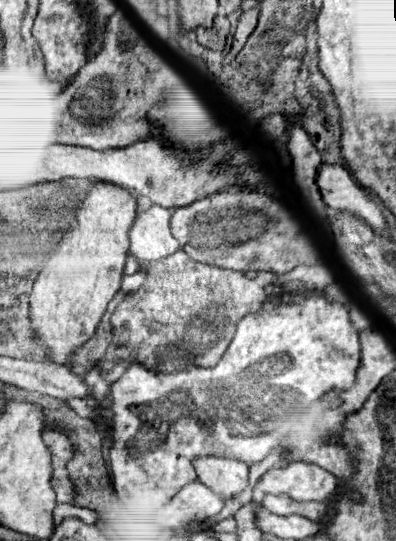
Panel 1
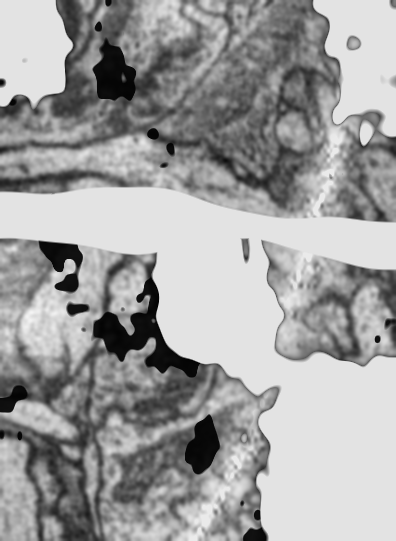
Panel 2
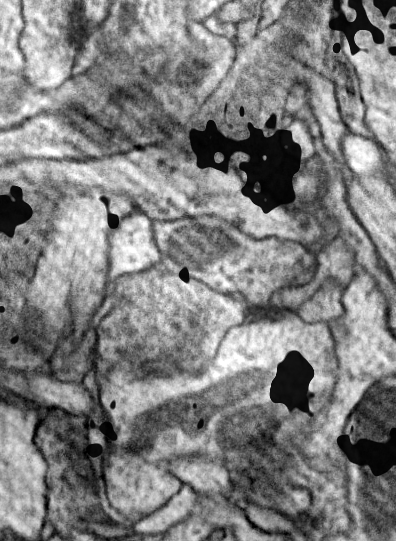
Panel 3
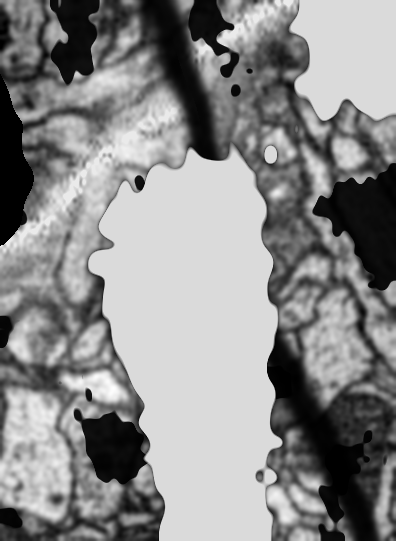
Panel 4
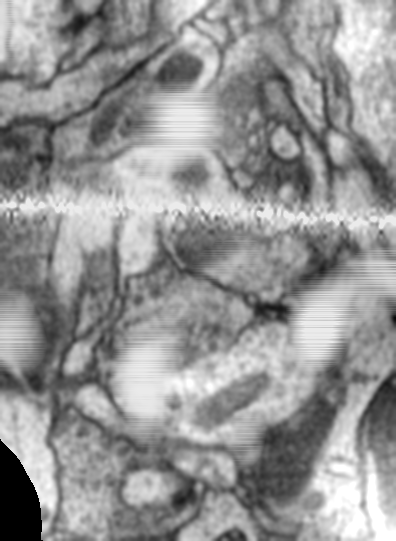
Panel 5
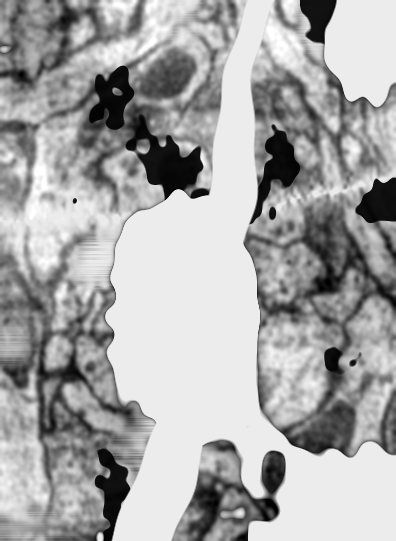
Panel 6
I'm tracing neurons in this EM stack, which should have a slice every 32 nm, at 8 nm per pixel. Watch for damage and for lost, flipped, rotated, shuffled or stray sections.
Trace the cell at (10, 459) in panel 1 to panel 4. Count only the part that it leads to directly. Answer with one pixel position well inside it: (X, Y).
(35, 476)

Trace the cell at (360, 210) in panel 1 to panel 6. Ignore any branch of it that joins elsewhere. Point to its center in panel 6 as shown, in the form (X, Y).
(351, 150)

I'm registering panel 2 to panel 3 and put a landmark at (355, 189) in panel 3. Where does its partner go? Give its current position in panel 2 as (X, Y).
(357, 156)

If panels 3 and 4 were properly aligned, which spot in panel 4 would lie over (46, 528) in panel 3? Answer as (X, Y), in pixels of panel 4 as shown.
(71, 515)

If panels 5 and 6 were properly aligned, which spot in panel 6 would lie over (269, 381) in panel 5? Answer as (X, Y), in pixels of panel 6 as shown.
(284, 383)

